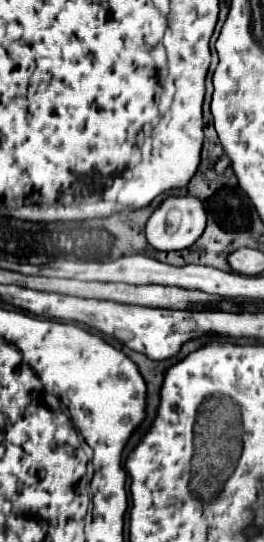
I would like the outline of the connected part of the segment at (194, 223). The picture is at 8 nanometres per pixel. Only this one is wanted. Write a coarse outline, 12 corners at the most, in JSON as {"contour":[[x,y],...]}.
{"contour":[[195,195],[167,197],[147,221],[159,251],[191,247],[205,229]]}

